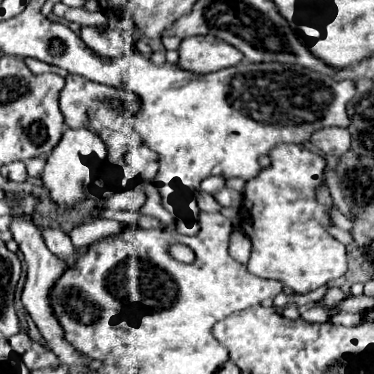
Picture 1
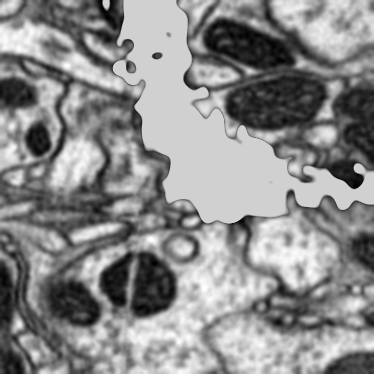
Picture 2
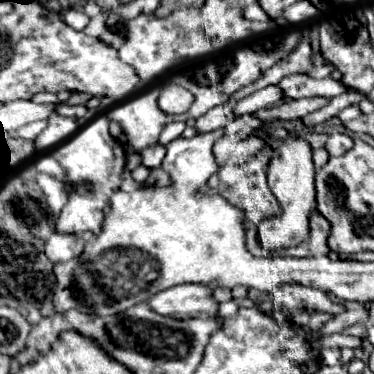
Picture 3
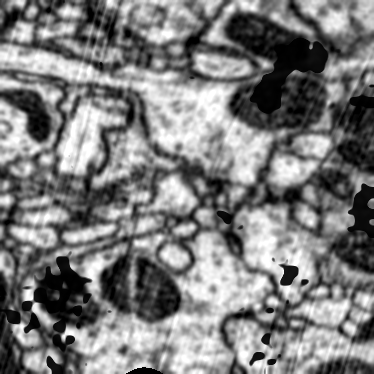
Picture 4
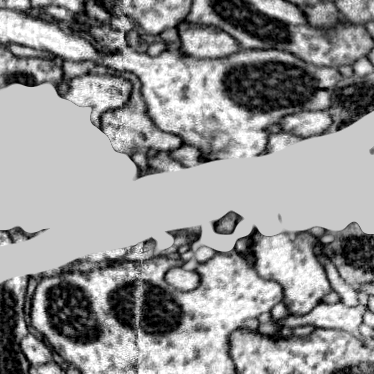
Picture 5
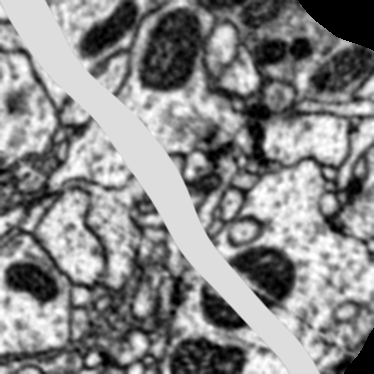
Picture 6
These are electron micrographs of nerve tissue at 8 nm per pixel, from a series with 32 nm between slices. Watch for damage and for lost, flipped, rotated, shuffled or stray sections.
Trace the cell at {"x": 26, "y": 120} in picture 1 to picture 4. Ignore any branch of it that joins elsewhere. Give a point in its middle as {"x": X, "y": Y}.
{"x": 20, "y": 119}

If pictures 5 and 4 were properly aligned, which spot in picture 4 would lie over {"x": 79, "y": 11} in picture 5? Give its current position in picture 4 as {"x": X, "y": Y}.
{"x": 80, "y": 37}

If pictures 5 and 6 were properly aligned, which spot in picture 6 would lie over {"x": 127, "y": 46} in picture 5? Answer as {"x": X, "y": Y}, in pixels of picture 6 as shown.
{"x": 44, "y": 174}

